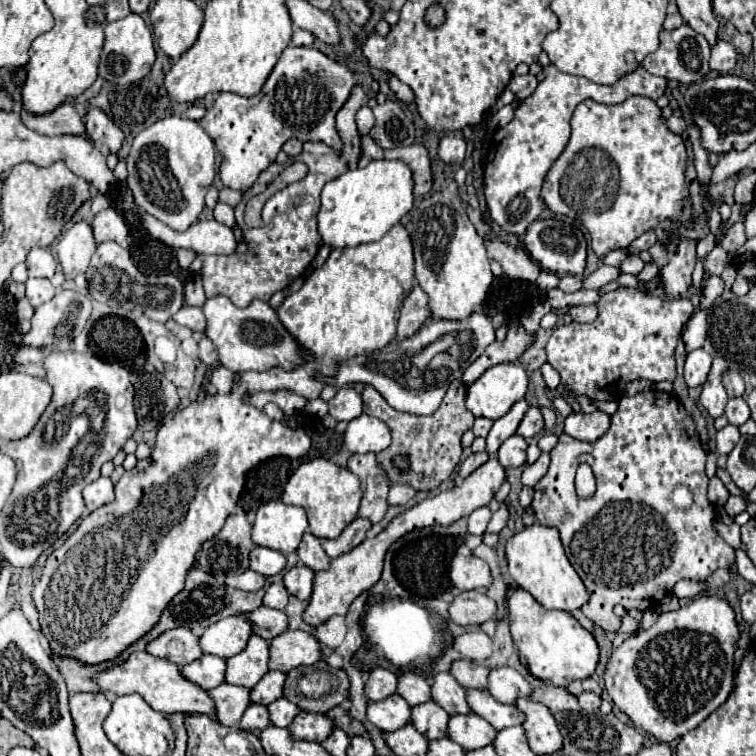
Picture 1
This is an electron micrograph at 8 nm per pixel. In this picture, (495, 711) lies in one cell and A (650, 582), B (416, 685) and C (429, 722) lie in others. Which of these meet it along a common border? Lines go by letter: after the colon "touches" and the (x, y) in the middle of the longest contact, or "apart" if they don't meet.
A: apart
B: apart
C: apart

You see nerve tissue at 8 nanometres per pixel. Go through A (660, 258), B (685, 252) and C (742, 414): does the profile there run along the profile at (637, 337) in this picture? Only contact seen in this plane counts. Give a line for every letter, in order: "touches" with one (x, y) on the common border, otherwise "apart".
A: apart
B: touches (672, 295)
C: apart

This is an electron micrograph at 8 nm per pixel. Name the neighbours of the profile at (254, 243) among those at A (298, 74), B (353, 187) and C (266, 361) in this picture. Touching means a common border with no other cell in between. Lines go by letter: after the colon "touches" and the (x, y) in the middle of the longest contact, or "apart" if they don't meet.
A: touches (335, 127)
B: touches (332, 180)
C: touches (234, 304)

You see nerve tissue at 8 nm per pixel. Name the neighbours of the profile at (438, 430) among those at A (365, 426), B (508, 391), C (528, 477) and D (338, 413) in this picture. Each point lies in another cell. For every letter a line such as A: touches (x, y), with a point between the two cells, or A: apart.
A: touches (385, 424)
B: touches (465, 403)
C: apart
D: touches (362, 401)

